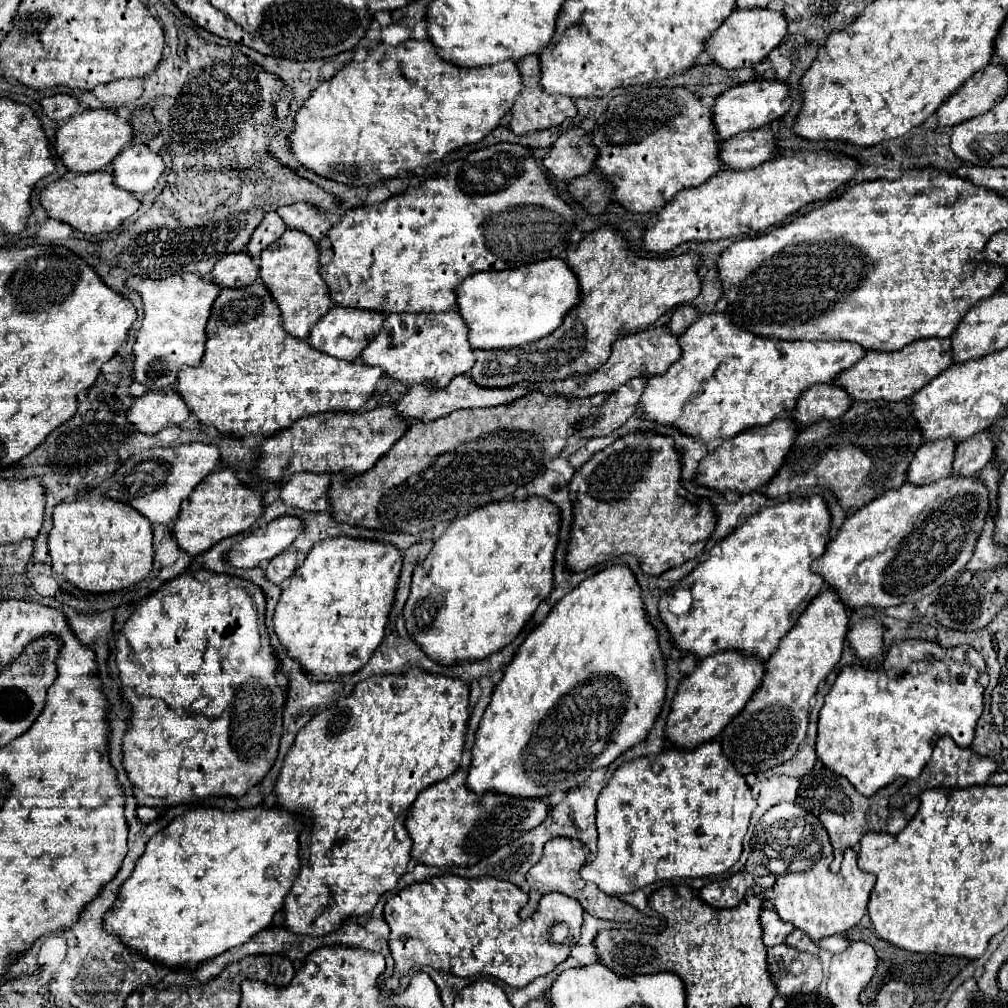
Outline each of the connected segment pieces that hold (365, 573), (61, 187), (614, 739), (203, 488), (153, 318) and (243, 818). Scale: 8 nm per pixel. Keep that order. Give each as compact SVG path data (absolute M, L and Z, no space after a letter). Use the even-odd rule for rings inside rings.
M337 537L337 539L327 539L323 543L317 543L309 555L305 557L305 561L295 569L295 573L289 579L289 585L283 589L281 599L275 607L275 615L273 615L273 631L279 637L279 643L283 645L285 653L295 659L301 669L311 675L313 681L333 681L341 675L353 675L357 671L363 669L363 665L367 665L367 661L371 659L373 651L381 645L383 637L385 637L385 627L387 627L387 613L391 611L391 603L395 599L395 583L399 581L399 567L401 567L401 551L393 545L387 543L377 543L377 541L363 541L363 539L351 539L351 537Z
M97 171L59 179L41 191L39 205L45 209L49 219L67 223L75 231L87 235L111 233L139 209L139 201L129 191L119 191L119 187L111 183L111 171Z
M625 565L607 567L607 569L587 577L579 587L575 587L571 593L567 593L563 599L559 599L553 605L551 613L545 617L545 621L527 635L523 645L515 653L513 661L505 667L503 677L495 687L495 695L491 695L491 703L487 705L483 719L479 723L479 729L475 733L475 745L471 749L473 759L471 759L471 767L469 767L465 785L479 795L483 795L483 791L485 793L493 791L493 793L509 795L509 797L517 797L517 799L541 799L555 791L569 791L573 787L579 787L591 775L593 769L609 767L621 753L625 753L627 749L631 749L633 745L641 743L647 737L649 729L655 723L657 713L661 711L663 699L665 699L665 661L659 651L657 631L651 627L651 623L643 615L643 603L639 599L639 585L635 583L633 573Z
M219 469L207 479L203 479L195 491L185 499L185 503L179 509L177 521L171 525L171 535L177 541L177 547L183 549L187 555L195 557L211 549L217 541L235 537L243 531L247 531L263 513L263 499L255 491L243 487L235 471L231 469Z
M171 275L167 279L145 279L145 277L129 277L125 281L129 289L141 295L143 299L143 325L137 331L137 341L133 345L133 369L131 377L137 383L143 383L147 389L165 389L175 385L175 375L179 367L189 365L195 367L203 357L205 343L205 325L211 315L211 305L219 295L219 287L215 283L193 275Z
M253 807L253 809L237 809L233 813L225 813L221 809L191 809L185 811L183 815L175 817L163 831L155 833L147 847L145 853L139 857L131 877L123 883L117 901L113 903L111 911L107 915L103 915L103 929L109 935L119 937L129 949L133 949L135 953L143 955L145 959L153 961L153 963L163 963L167 967L181 967L181 969L189 969L193 971L199 963L209 961L237 945L247 943L253 935L257 935L259 931L267 929L273 923L273 917L277 915L277 911L281 911L283 907L283 899L287 895L287 891L291 889L291 883L295 881L295 875L299 873L299 821L293 815L287 815L287 811L279 811L277 807L271 809L263 809L263 807ZM267 869L273 869L273 877L267 877Z

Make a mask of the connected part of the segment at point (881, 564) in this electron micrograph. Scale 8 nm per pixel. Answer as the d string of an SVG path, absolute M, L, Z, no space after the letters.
M945 477L923 487L911 487L905 483L895 491L887 491L887 495L879 495L879 499L873 499L867 507L853 513L853 517L849 515L839 533L827 543L825 553L811 563L811 571L823 575L825 585L837 593L839 601L849 611L863 605L893 607L913 603L939 589L967 565L987 511L987 489L973 477Z

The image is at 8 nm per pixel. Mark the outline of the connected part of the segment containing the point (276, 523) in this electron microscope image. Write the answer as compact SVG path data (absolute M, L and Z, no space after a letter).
M295 517L273 519L271 523L261 525L243 539L239 539L239 543L231 547L227 561L239 569L259 567L265 561L271 561L275 555L289 549L291 543L295 541L295 535L299 535L299 519Z

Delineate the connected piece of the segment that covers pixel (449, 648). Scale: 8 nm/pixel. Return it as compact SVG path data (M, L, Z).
M541 497L525 501L489 503L463 519L455 519L449 529L435 541L427 559L415 567L411 595L403 607L405 629L421 651L441 665L465 661L483 661L491 653L509 645L537 605L553 589L553 553L559 533L559 511Z

